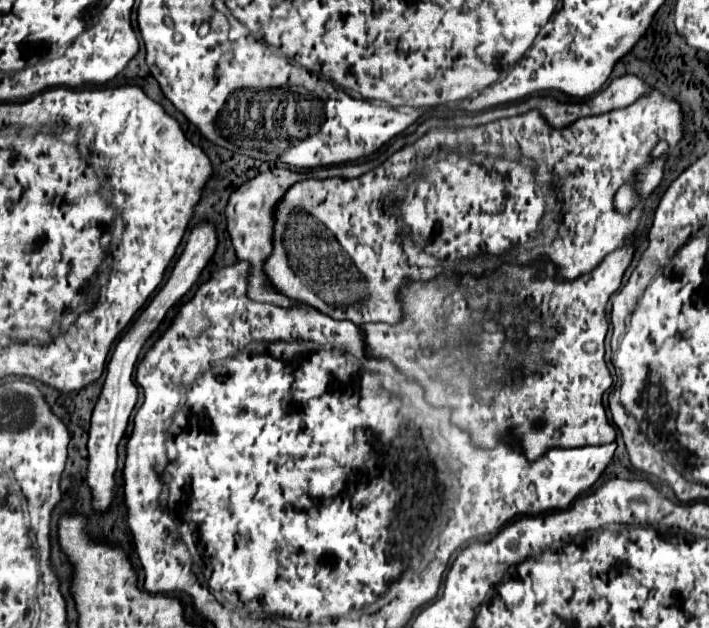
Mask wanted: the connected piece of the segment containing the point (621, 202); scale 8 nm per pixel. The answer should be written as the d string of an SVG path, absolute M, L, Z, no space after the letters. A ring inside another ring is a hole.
M625 184L625 188L619 188L613 202L613 208L617 212L629 212L629 208L637 204L637 192L633 192L633 184Z

